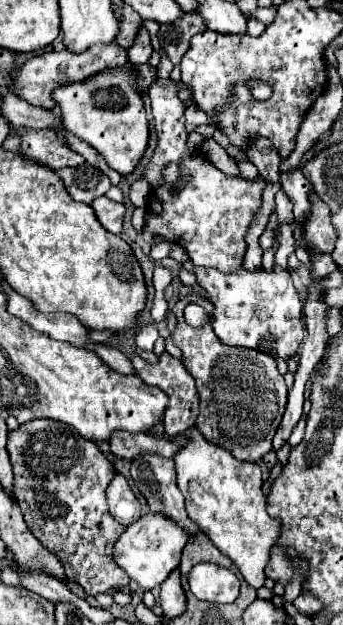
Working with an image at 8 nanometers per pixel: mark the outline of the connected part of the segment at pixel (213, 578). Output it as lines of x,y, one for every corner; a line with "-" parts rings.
214,563
196,565
190,575
190,591
196,599
210,603
234,603
238,597
238,577

